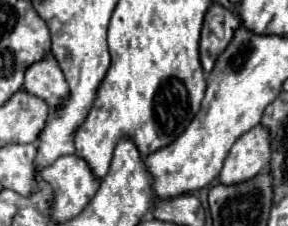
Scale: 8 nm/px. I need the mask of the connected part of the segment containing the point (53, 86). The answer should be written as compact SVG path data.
M53 55L47 59L33 63L25 71L25 83L23 91L43 99L51 111L57 111L69 97L67 81L63 79L63 71L59 71L59 65Z

